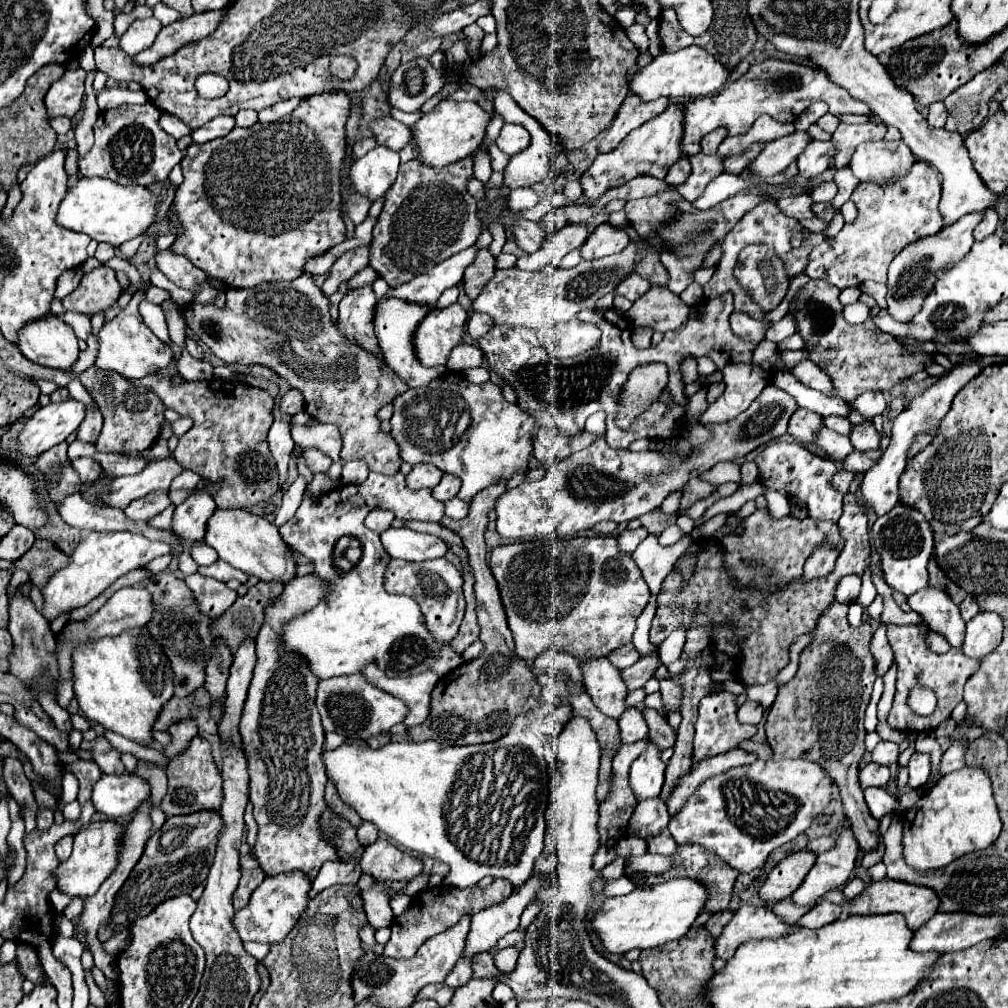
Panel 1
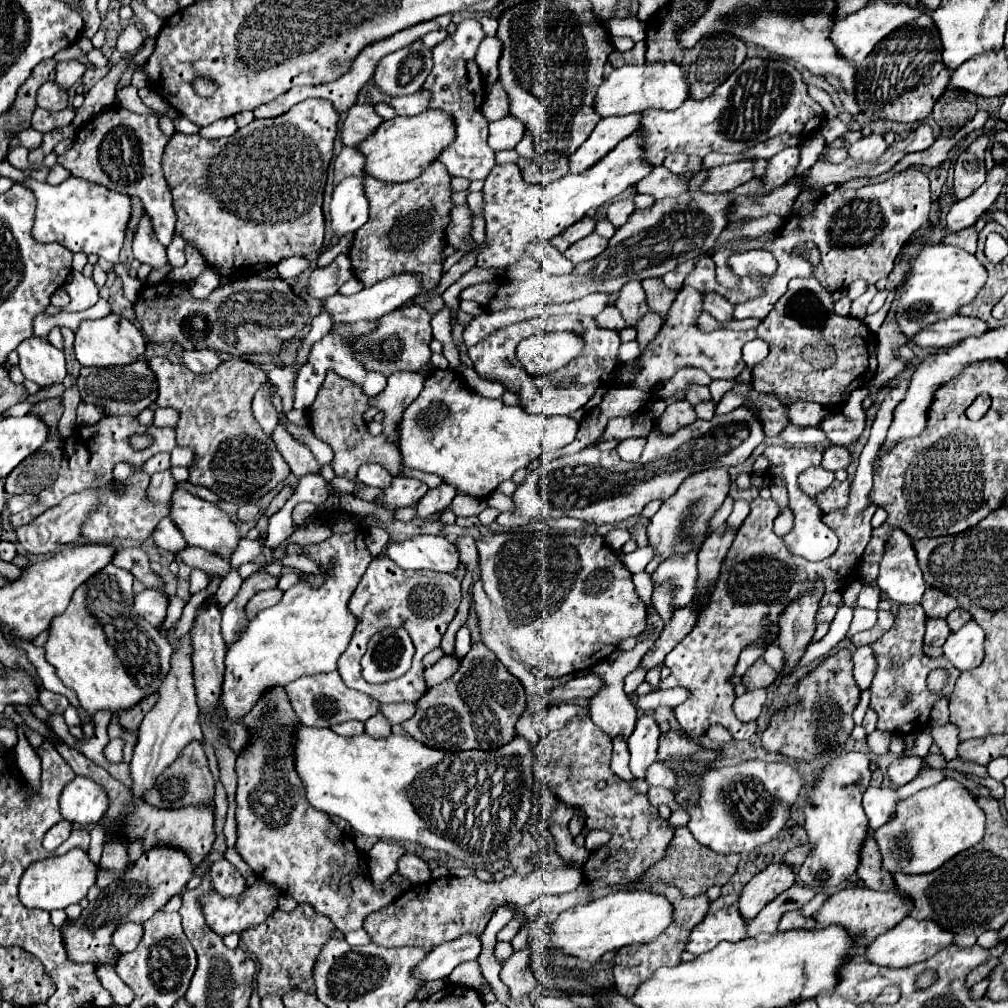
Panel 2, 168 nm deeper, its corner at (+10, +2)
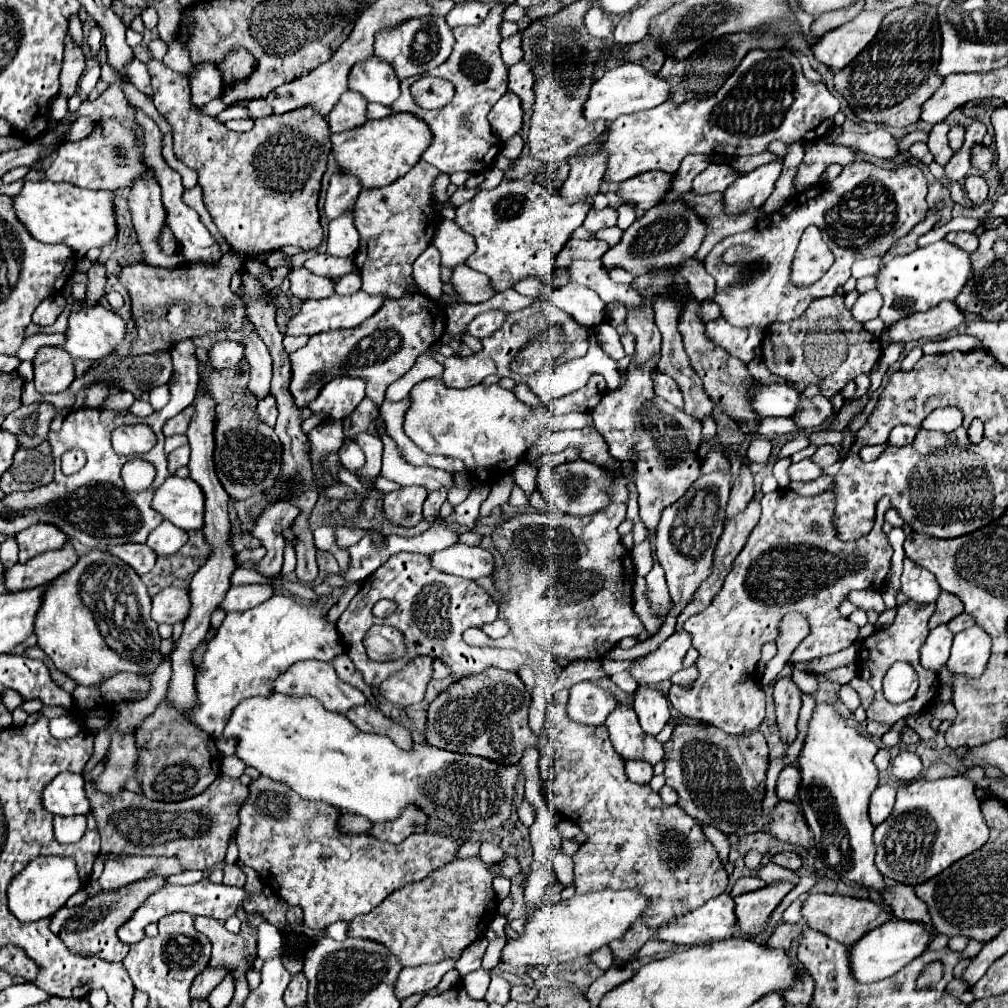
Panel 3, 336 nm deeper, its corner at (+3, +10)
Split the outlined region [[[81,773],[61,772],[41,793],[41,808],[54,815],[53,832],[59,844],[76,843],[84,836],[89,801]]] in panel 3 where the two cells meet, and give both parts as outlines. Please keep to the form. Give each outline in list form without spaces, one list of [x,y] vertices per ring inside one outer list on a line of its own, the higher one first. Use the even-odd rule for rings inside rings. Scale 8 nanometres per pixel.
[[[61,772],[41,793],[41,808],[54,816],[89,814],[89,801],[81,773]]]
[[[86,815],[54,816],[53,832],[59,844],[76,843],[84,836],[87,827]]]

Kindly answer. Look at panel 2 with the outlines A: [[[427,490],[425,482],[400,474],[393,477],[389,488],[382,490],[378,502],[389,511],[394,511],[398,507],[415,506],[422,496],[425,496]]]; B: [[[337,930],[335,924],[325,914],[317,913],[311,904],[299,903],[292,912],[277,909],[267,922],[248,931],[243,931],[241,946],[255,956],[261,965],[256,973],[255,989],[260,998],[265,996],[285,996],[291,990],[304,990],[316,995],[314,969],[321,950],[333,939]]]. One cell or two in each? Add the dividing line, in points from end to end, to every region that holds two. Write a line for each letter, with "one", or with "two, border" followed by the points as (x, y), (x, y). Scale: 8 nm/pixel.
A: one
B: one

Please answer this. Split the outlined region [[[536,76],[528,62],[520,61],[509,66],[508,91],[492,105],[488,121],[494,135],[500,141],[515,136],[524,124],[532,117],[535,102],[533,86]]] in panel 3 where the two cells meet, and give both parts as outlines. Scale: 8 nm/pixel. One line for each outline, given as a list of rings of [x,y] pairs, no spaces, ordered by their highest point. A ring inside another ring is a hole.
[[[520,61],[514,66],[509,66],[508,91],[517,94],[522,100],[522,107],[525,112],[524,124],[532,117],[533,106],[535,102],[535,92],[533,86],[536,76],[532,73],[528,62]]]
[[[507,91],[492,105],[487,118],[494,135],[504,141],[522,128],[524,114],[522,100],[514,92]]]

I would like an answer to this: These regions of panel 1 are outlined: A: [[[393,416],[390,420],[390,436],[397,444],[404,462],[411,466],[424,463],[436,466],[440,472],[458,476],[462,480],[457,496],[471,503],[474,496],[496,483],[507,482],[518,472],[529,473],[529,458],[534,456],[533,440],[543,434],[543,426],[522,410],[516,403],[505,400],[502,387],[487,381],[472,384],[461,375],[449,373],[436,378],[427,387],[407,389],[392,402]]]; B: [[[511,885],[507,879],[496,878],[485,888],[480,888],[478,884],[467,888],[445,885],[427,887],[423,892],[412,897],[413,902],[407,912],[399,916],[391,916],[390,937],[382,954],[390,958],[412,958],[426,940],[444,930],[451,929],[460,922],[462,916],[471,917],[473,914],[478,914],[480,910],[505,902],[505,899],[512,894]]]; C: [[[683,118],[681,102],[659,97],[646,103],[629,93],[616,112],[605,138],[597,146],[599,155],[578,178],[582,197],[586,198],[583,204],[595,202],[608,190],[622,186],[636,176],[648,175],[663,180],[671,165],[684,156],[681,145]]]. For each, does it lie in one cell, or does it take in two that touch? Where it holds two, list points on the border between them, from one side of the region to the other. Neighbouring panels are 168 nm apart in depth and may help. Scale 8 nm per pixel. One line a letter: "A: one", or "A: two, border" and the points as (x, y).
A: one
B: one
C: two, border (670, 101), (662, 112), (638, 128), (633, 129), (613, 149), (599, 154)

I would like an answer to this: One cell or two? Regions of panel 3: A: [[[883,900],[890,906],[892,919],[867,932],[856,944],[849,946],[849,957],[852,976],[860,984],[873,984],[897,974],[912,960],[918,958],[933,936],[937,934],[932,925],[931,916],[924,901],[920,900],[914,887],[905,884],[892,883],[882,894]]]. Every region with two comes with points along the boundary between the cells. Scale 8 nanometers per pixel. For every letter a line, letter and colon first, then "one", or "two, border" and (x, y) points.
A: two, border (892, 918), (896, 917), (898, 919), (905, 919), (908, 922), (918, 922), (933, 935)

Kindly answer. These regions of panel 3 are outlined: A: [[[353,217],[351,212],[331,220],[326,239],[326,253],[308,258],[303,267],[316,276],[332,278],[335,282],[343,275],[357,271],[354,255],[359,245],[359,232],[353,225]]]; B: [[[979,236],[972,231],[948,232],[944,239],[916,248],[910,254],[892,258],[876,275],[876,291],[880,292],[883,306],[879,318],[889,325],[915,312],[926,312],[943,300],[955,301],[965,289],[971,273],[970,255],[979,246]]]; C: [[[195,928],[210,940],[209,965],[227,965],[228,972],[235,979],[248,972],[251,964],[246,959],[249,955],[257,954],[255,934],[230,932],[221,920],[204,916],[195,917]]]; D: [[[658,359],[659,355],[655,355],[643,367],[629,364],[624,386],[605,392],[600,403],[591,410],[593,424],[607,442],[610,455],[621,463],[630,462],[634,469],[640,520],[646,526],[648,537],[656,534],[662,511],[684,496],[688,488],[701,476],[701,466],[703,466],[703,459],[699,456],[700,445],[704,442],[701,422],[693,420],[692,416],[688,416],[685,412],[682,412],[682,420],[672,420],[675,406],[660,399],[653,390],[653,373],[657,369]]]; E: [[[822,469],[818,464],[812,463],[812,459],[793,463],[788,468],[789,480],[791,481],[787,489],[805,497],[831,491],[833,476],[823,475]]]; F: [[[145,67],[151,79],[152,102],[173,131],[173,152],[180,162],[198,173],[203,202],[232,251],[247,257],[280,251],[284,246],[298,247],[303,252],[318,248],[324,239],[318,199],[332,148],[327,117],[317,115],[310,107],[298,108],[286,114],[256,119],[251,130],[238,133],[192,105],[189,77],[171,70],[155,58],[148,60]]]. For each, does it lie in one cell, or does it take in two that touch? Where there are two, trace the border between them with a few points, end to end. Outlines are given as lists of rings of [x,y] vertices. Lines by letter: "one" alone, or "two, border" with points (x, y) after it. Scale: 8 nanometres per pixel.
A: two, border (325, 253), (338, 257), (353, 255)
B: two, border (943, 239), (963, 249), (969, 255)
C: one
D: one
E: two, border (823, 475), (808, 481), (791, 481)
F: one

